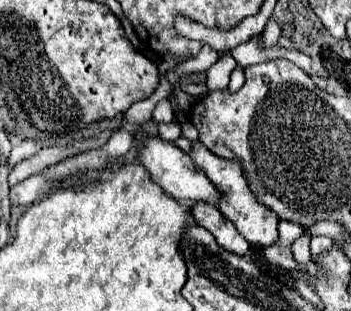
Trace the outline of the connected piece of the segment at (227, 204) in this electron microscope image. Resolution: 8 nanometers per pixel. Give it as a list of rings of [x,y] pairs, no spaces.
[[[200,141],[192,143],[192,149],[190,149],[188,155],[194,161],[194,165],[198,165],[198,169],[202,169],[206,173],[206,177],[210,177],[210,181],[214,181],[214,185],[218,185],[222,189],[222,193],[226,193],[226,201],[220,201],[218,209],[236,225],[240,235],[250,245],[262,245],[262,247],[274,245],[278,241],[278,221],[280,221],[280,217],[272,209],[266,209],[266,205],[262,205],[258,199],[254,199],[254,193],[246,185],[246,179],[242,175],[242,167],[236,161],[228,161],[228,159],[222,159],[222,157],[214,155]]]

